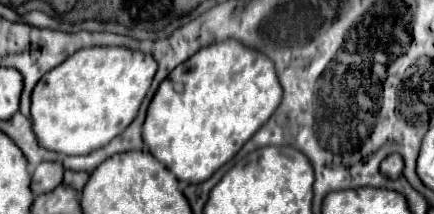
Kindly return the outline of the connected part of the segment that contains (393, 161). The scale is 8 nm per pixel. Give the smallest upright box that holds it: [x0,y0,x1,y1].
[381,154,403,178]

